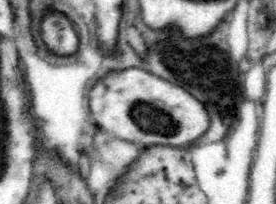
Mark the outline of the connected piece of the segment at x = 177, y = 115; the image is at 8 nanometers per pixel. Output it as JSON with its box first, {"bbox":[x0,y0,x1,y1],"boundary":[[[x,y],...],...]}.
{"bbox":[90,68,208,146],"boundary":[[[142,68],[112,70],[90,90],[90,112],[94,122],[108,134],[136,146],[190,146],[208,130],[206,108],[180,86],[166,82]]]}

